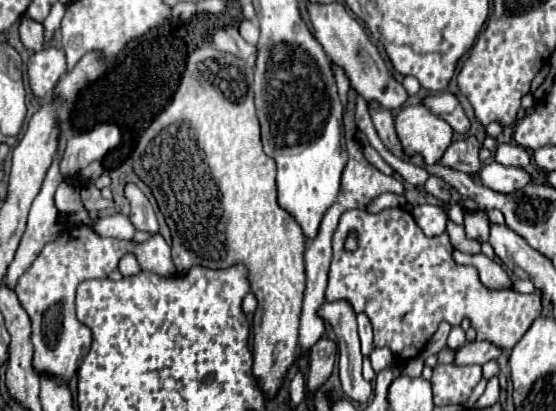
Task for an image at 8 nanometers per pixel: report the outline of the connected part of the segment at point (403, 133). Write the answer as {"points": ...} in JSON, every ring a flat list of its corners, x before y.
{"points":[[424,103,406,105,396,117,396,133,408,155,421,155,426,165,440,161,452,143,452,127]]}

